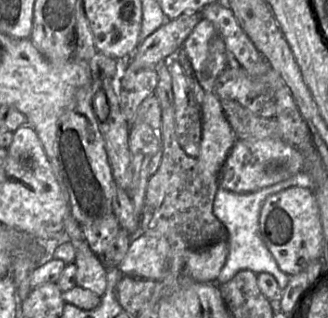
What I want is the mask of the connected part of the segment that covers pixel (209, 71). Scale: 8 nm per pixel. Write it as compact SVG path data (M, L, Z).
M202 17L181 46L181 52L187 57L196 81L204 92L214 92L217 77L227 67L225 43L214 24Z

